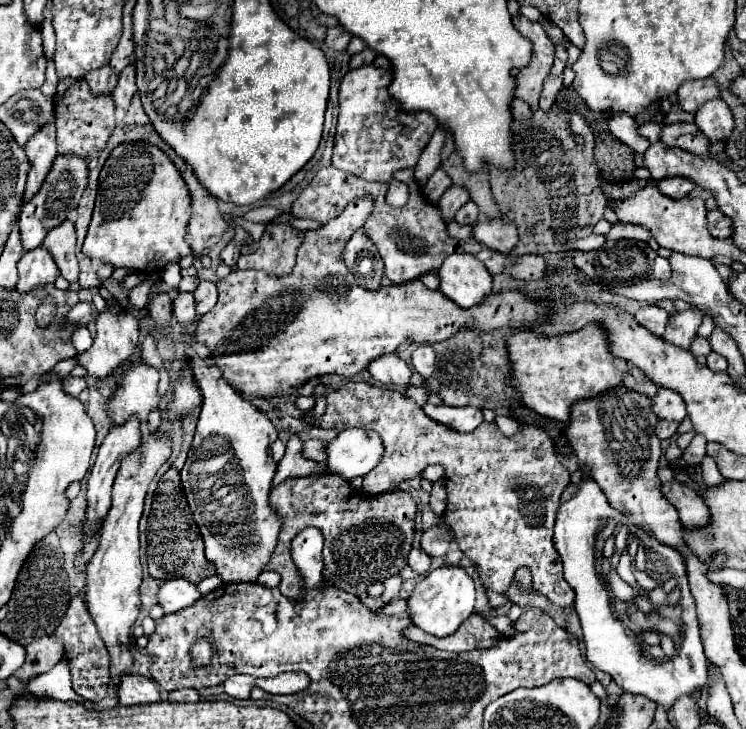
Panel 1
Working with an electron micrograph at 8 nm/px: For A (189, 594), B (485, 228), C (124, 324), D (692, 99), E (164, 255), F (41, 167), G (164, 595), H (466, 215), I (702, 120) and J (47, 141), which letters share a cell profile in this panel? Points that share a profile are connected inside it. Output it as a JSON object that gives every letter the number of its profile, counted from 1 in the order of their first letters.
{"A":1,"B":2,"C":3,"D":4,"E":5,"F":6,"G":1,"H":7,"I":8,"J":6}

